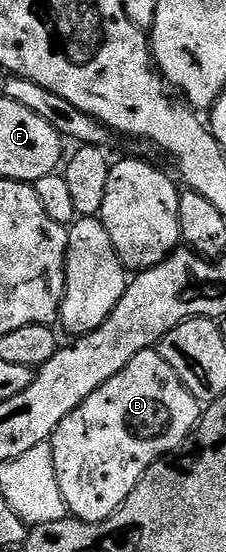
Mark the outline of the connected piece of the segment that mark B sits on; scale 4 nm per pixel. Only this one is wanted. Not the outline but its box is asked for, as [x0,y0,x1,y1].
[50,348,201,524]

